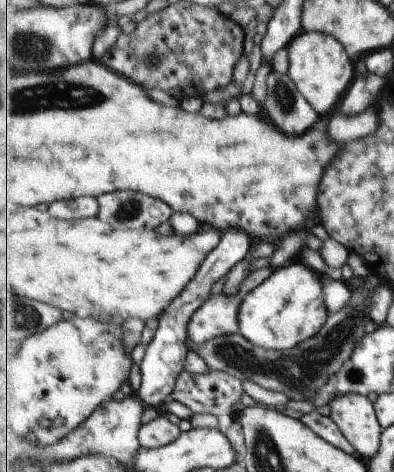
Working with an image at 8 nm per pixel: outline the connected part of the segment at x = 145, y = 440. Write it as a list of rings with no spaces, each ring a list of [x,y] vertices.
[[[161,412],[155,420],[141,426],[138,441],[143,448],[158,449],[176,441],[181,435],[180,426],[170,422],[167,413]]]

